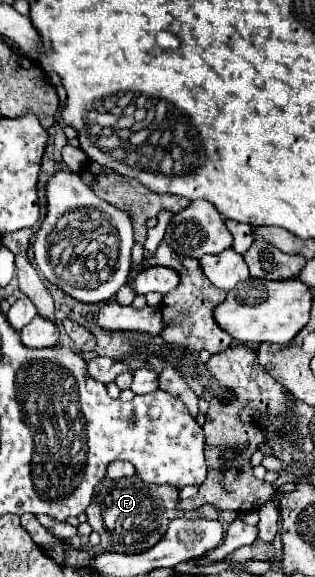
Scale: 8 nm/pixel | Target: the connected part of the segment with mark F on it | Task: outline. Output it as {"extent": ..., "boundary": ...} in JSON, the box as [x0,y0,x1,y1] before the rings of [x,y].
{"extent":[86,477,204,553],"boundary":[[[128,477],[128,479],[102,479],[100,485],[96,485],[94,489],[94,497],[86,509],[88,515],[88,523],[92,525],[92,529],[96,533],[100,533],[102,537],[102,549],[104,551],[114,551],[114,553],[142,553],[146,549],[150,549],[152,545],[156,545],[160,541],[160,537],[166,533],[168,523],[176,517],[204,517],[202,511],[184,511],[178,509],[178,489],[172,485],[148,485],[144,481],[140,481],[138,477]]]}

